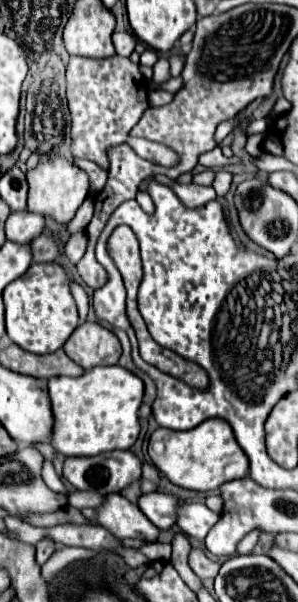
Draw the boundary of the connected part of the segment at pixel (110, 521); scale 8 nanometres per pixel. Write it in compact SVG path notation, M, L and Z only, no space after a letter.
M120 493L106 495L104 505L98 507L96 511L98 511L98 523L118 539L130 537L152 543L160 535L160 529L146 519L146 515L138 509L138 505L132 505Z

